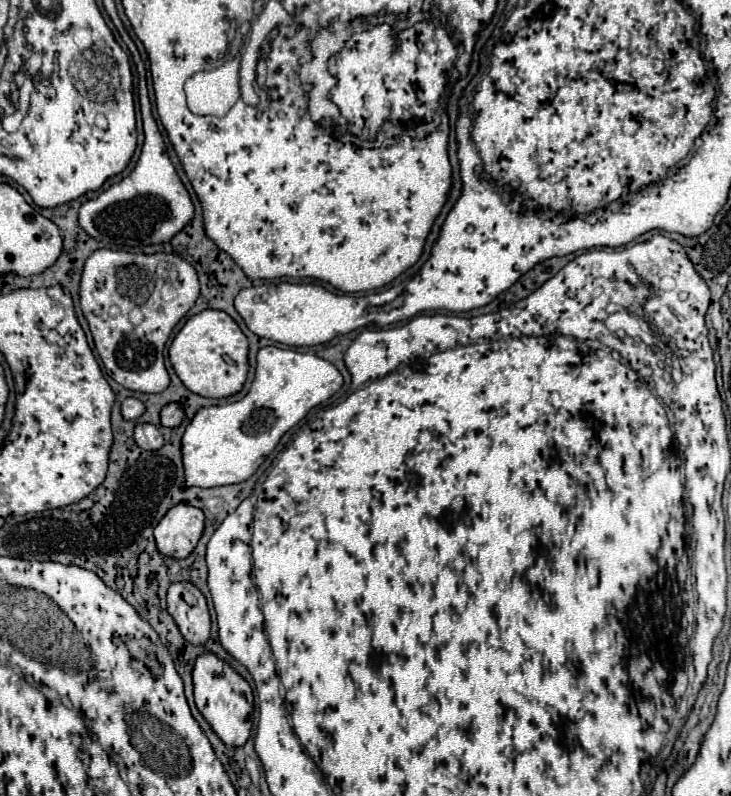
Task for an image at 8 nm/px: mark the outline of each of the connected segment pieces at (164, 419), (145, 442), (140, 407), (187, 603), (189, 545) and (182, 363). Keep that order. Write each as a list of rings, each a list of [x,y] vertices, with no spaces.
[[[168,403],[162,411],[160,411],[160,423],[162,427],[178,427],[184,419],[184,409],[180,403]]]
[[[140,423],[136,425],[134,429],[134,441],[140,449],[160,449],[164,445],[164,439],[162,439],[162,433],[158,431],[158,427],[150,425],[150,423]]]
[[[128,397],[122,403],[122,417],[124,419],[138,419],[142,413],[144,413],[144,403],[142,401],[138,401],[134,397]]]
[[[172,583],[166,601],[182,637],[192,645],[204,645],[210,639],[210,613],[200,589],[192,583]]]
[[[176,505],[154,529],[156,547],[162,555],[184,559],[188,557],[204,531],[204,513],[192,505]]]
[[[206,309],[184,323],[168,349],[168,359],[186,389],[202,397],[222,399],[244,387],[248,375],[248,339],[228,313]]]

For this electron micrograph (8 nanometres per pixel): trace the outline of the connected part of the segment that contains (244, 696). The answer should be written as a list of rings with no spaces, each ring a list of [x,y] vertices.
[[[202,653],[198,657],[198,661],[194,663],[192,679],[194,679],[196,707],[204,715],[204,719],[210,723],[214,733],[230,747],[244,745],[252,731],[248,723],[248,717],[254,709],[252,687],[228,663],[218,659],[214,653]]]

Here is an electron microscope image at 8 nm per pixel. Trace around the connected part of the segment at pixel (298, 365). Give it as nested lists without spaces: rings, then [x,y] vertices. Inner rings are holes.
[[[262,347],[256,359],[256,377],[244,399],[228,405],[202,407],[186,427],[182,437],[182,463],[188,487],[208,489],[246,481],[290,427],[342,387],[338,369],[316,355]]]

